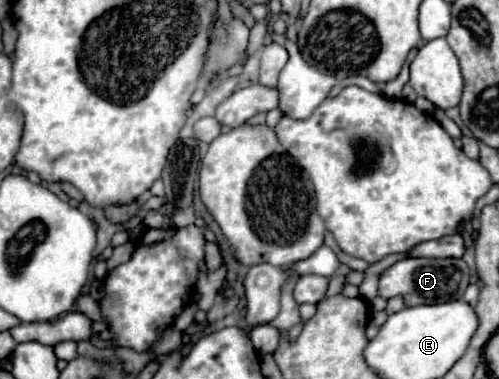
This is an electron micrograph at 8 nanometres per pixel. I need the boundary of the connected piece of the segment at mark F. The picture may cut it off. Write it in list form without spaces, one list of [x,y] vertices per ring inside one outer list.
[[[404,258],[390,266],[380,276],[378,296],[390,300],[394,296],[402,296],[408,308],[420,304],[446,304],[450,300],[460,300],[468,288],[468,266],[464,260],[446,258],[446,260],[430,260],[430,258]]]

